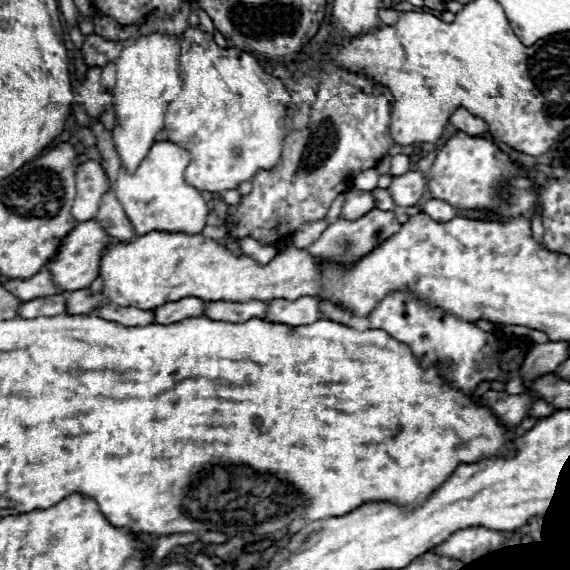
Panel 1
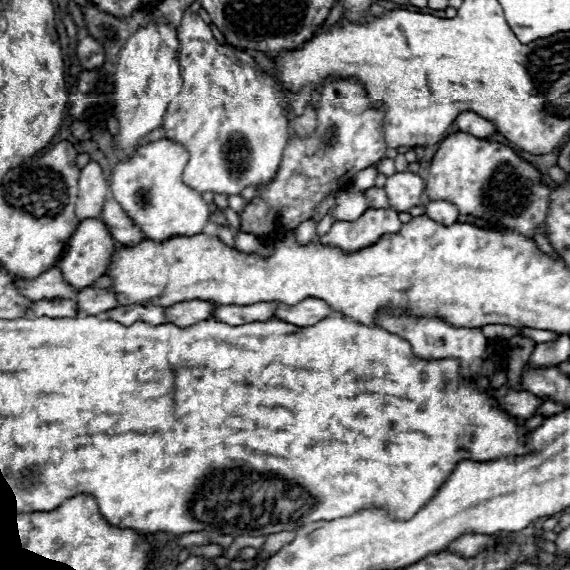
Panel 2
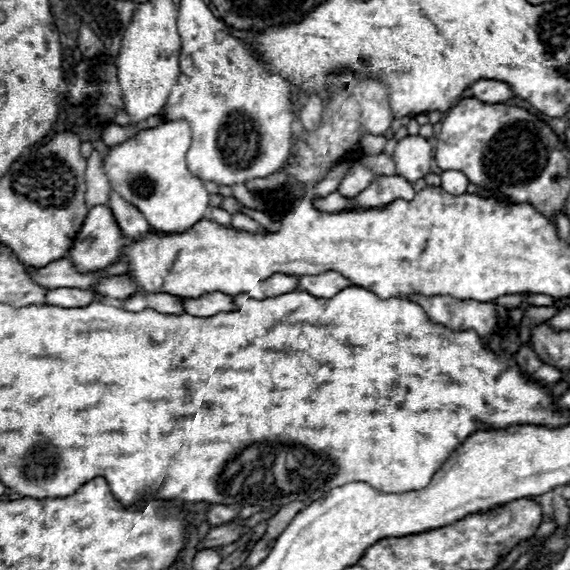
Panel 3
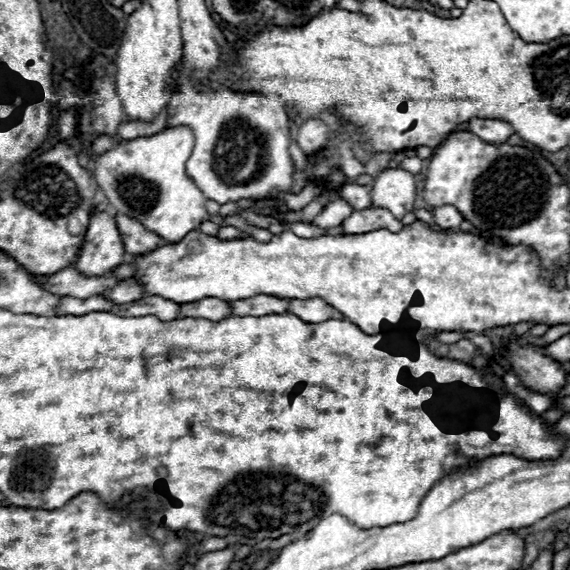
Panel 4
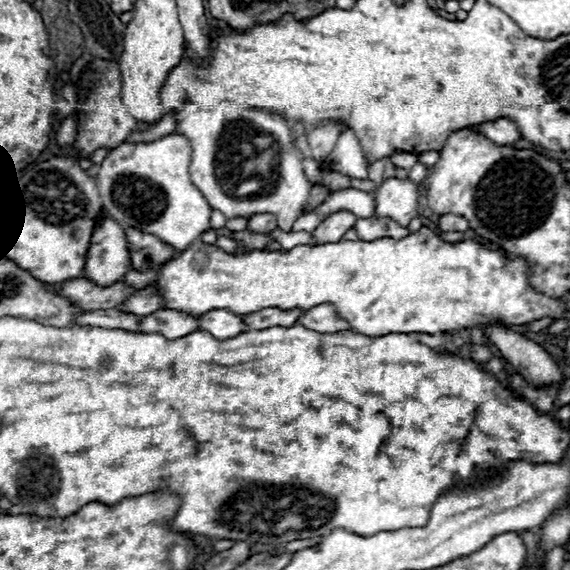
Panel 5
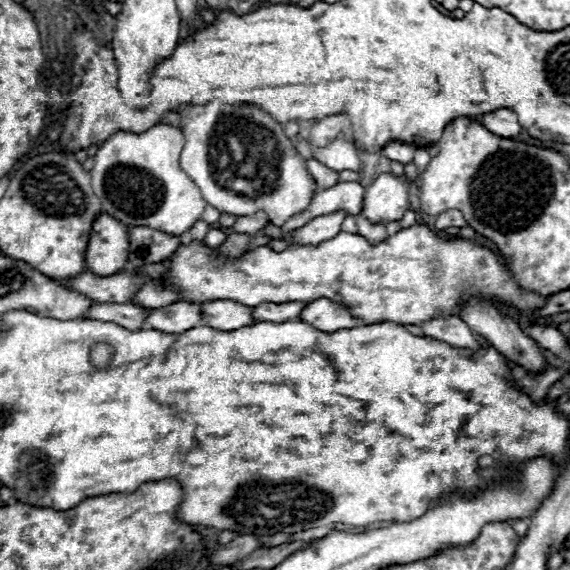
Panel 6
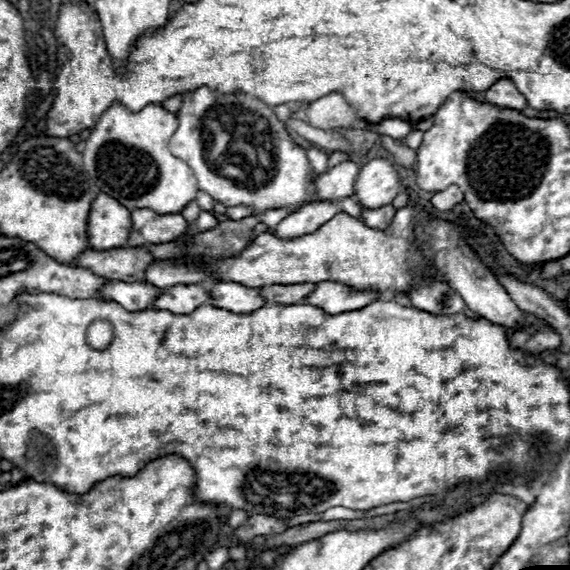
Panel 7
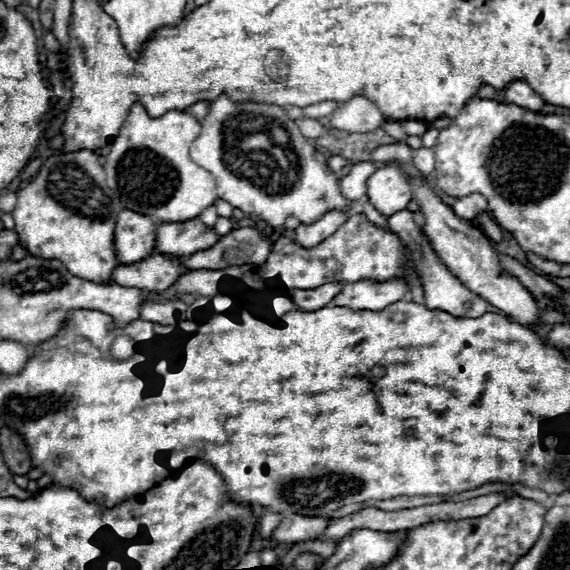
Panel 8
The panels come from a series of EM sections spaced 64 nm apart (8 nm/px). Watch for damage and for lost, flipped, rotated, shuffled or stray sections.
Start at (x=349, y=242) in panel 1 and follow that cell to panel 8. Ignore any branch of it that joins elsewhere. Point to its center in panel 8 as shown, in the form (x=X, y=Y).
(x=443, y=291)

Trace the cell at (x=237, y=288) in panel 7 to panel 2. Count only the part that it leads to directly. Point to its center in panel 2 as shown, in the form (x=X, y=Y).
(x=184, y=315)

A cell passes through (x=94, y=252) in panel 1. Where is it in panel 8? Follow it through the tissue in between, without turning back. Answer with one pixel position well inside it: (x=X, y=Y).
(x=134, y=235)

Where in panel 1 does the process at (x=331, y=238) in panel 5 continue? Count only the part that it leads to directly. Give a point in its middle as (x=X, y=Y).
(x=358, y=203)

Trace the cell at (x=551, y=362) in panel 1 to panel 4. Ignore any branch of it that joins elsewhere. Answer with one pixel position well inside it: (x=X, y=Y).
(x=563, y=351)

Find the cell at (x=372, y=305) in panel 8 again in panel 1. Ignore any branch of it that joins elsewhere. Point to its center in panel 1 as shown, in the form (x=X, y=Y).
(x=304, y=311)

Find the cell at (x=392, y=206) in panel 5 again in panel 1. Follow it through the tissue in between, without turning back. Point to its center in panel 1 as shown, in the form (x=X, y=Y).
(x=407, y=190)

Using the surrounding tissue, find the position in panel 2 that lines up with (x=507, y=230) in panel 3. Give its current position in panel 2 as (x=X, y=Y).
(x=499, y=264)

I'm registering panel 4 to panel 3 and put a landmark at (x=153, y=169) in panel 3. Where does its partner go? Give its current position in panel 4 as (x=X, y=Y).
(x=153, y=180)

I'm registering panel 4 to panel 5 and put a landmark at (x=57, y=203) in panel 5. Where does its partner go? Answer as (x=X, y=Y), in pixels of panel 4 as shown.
(x=55, y=196)

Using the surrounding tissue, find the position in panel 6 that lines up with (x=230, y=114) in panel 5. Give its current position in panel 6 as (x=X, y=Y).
(x=226, y=108)

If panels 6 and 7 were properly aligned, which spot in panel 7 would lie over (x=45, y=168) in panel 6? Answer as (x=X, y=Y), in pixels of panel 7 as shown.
(x=38, y=149)

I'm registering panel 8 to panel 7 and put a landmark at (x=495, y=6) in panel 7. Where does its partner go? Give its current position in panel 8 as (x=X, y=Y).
(x=505, y=5)

